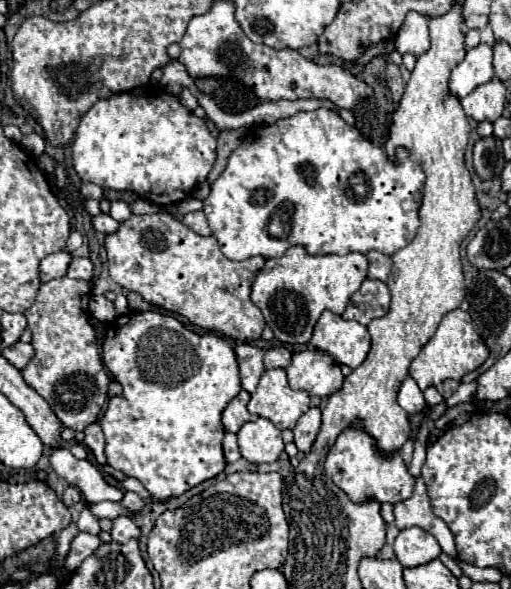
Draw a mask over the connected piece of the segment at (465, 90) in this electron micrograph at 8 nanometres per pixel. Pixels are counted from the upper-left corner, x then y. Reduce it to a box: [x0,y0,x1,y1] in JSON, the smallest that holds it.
[449,44,495,98]

